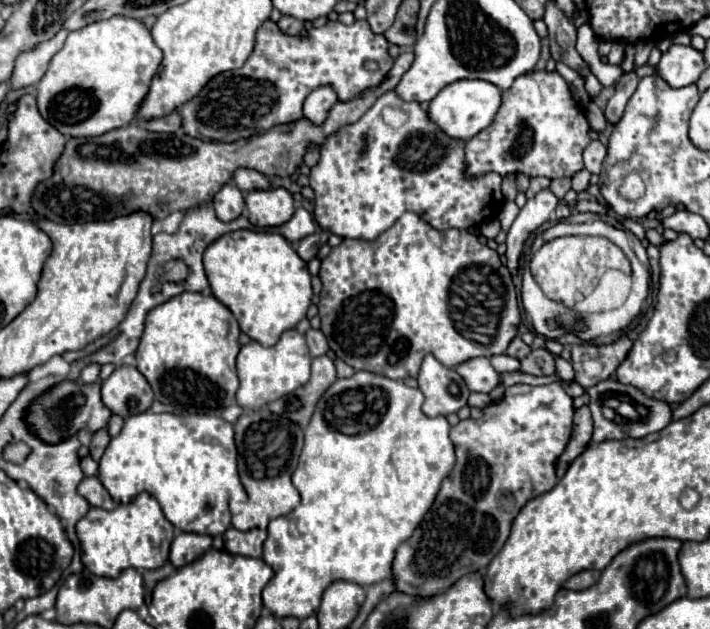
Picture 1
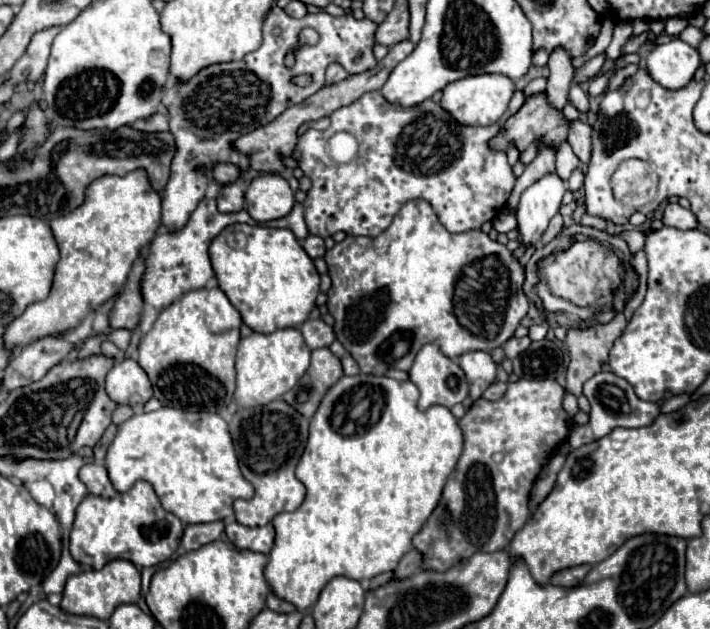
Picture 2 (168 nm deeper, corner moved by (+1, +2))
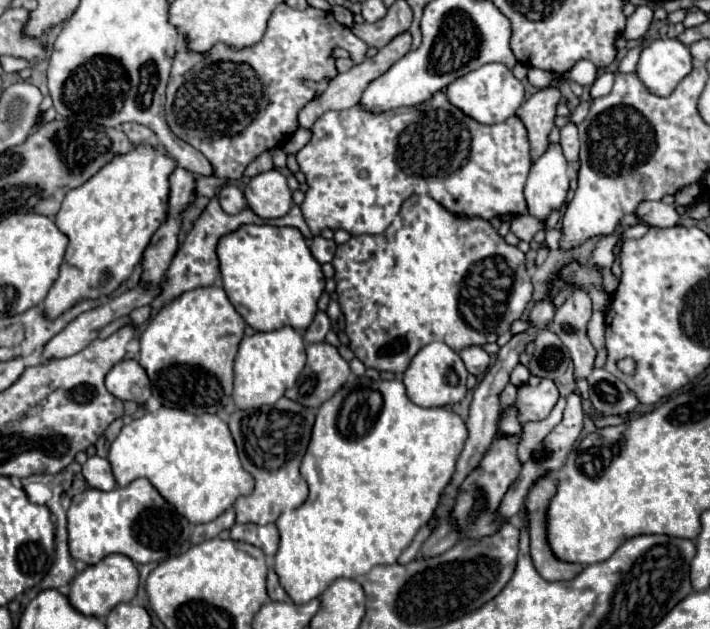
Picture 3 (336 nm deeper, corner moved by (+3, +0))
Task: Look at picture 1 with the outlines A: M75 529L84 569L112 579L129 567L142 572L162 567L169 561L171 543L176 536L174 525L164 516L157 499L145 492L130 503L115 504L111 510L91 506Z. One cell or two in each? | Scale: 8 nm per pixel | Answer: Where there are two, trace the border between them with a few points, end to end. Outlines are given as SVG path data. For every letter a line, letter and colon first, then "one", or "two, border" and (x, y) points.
A: one

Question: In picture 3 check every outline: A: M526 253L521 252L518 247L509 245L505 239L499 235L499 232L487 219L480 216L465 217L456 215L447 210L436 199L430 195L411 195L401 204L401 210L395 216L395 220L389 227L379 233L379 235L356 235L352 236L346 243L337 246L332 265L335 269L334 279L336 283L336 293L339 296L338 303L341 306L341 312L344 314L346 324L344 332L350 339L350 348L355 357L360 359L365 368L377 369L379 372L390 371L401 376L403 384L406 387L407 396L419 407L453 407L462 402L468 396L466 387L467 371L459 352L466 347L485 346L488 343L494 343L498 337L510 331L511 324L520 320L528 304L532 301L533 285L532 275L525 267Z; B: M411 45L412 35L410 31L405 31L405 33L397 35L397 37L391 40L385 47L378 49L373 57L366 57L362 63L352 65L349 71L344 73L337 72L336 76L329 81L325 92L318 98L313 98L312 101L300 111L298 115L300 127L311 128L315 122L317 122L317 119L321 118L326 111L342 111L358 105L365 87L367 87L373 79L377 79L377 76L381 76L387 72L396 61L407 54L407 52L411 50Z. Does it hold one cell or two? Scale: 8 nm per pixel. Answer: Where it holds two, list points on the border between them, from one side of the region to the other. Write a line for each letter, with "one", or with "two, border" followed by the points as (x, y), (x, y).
A: two, border (458, 352), (441, 340), (433, 340), (425, 344), (410, 359), (409, 364), (400, 375)
B: one

